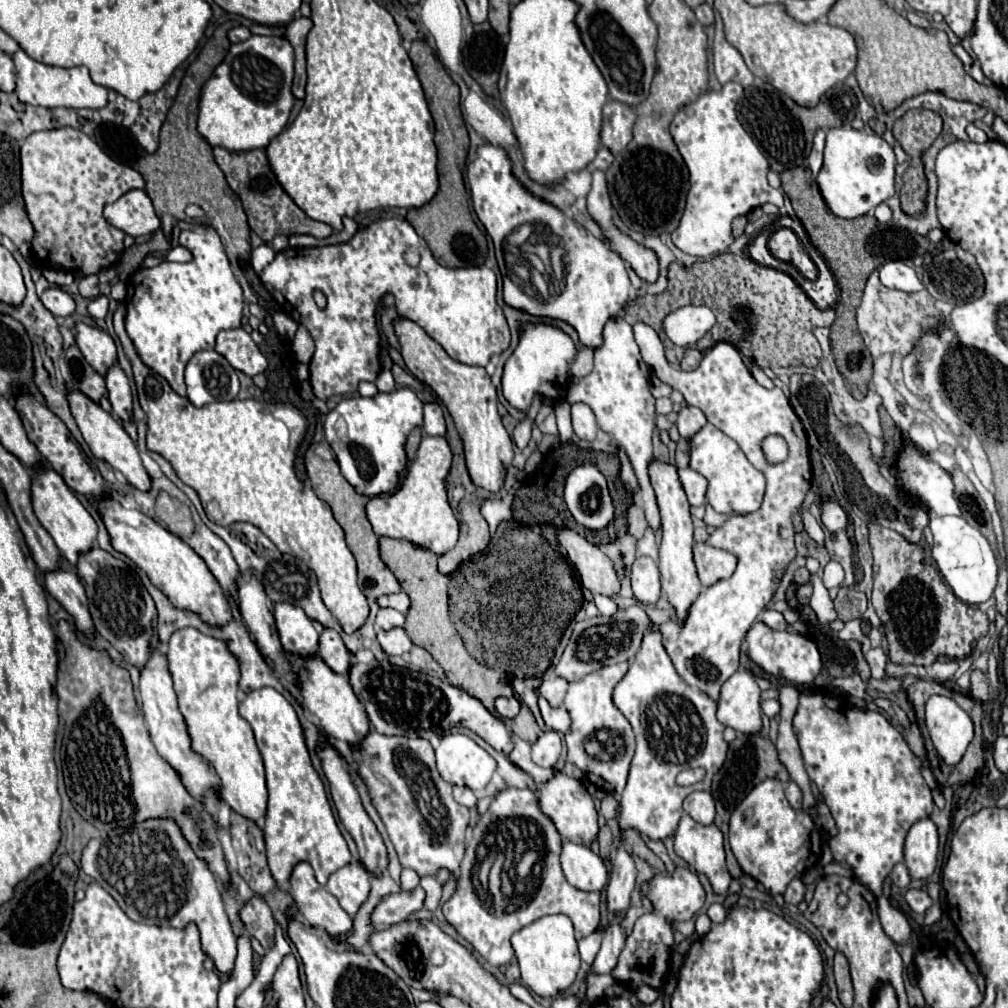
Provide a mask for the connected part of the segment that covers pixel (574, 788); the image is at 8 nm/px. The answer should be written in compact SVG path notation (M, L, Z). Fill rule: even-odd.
M556 773L552 779L542 783L538 805L546 817L552 819L562 839L572 839L574 843L590 845L598 835L598 821L596 821L596 809L590 793L584 789L584 785L564 773Z

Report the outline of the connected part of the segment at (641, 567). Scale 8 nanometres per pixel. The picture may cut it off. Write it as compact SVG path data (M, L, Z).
M638 557L632 563L632 591L640 603L656 603L660 597L660 571L650 557Z

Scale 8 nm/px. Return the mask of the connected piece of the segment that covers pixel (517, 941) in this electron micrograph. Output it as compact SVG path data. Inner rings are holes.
M544 915L534 923L522 927L512 935L512 947L520 963L520 983L532 989L536 995L554 997L574 983L580 969L580 955L574 939L572 921L566 915Z

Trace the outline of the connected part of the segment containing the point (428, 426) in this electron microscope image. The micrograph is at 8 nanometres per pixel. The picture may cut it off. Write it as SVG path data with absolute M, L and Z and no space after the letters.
M426 403L424 405L424 431L428 435L444 435L446 433L442 409L438 403Z

